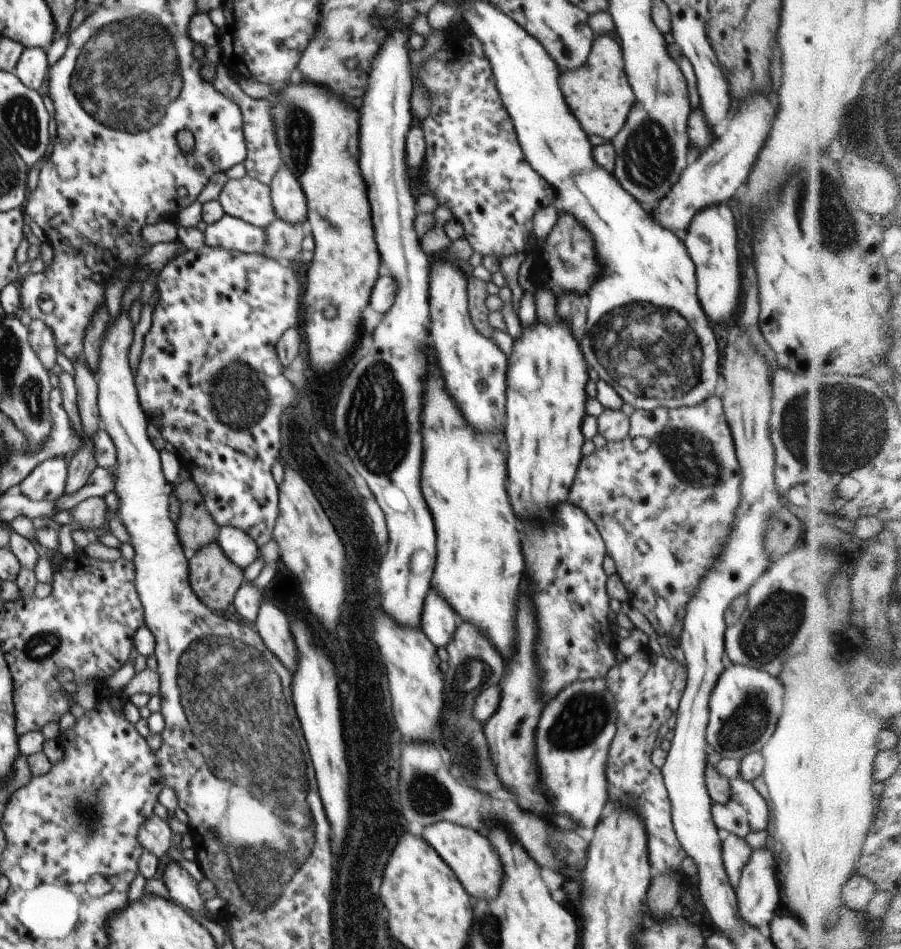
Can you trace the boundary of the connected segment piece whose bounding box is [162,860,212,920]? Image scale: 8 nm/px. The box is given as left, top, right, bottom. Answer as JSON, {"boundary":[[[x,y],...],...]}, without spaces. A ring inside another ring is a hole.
{"boundary":[[[172,860],[163,871],[164,884],[168,887],[170,900],[181,905],[184,909],[193,910],[206,915],[210,920],[212,916],[204,912],[204,903],[198,893],[198,881],[194,879],[180,863]]]}

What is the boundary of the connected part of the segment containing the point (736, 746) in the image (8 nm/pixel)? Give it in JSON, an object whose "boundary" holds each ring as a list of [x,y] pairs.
{"boundary":[[[726,663],[709,700],[708,748],[724,759],[741,761],[747,754],[760,752],[771,739],[782,712],[782,686],[762,669]]]}

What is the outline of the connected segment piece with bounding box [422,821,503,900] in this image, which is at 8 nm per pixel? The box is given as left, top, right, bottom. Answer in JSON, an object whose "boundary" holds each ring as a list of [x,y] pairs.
{"boundary":[[[440,821],[424,827],[422,838],[440,855],[440,858],[456,873],[458,880],[472,898],[496,898],[502,880],[502,863],[496,849],[486,836],[473,828],[450,821]]]}

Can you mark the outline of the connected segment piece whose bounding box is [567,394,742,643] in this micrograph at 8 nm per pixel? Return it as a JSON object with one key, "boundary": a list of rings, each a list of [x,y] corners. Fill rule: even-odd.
{"boundary":[[[718,394],[707,398],[703,403],[693,407],[656,407],[654,410],[645,411],[636,409],[629,418],[630,430],[628,436],[618,442],[606,441],[606,445],[596,449],[590,455],[581,458],[576,478],[571,486],[567,501],[581,508],[586,516],[597,526],[598,532],[604,539],[607,554],[612,557],[621,581],[625,584],[629,594],[628,603],[648,618],[659,636],[668,636],[679,643],[683,631],[683,618],[685,607],[689,600],[697,593],[700,583],[711,568],[717,563],[719,556],[727,547],[731,535],[733,521],[736,518],[736,509],[741,501],[740,485],[742,473],[737,459],[735,444],[732,438],[730,426],[723,409],[723,402]],[[634,438],[648,438],[650,446],[640,452],[634,447]]]}

